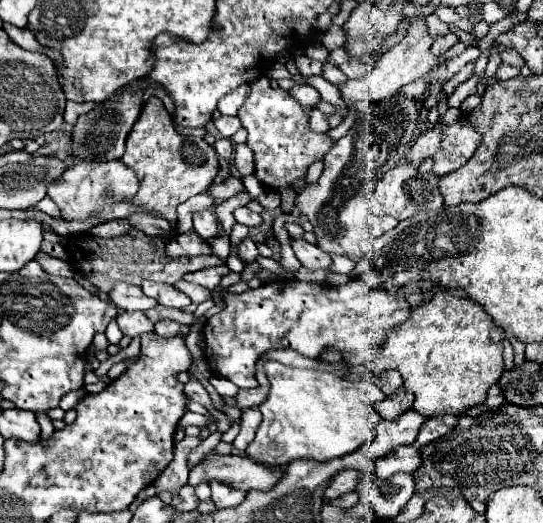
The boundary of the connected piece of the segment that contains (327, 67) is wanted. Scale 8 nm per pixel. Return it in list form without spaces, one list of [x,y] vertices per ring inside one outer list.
[[[324,61],[324,77],[326,77],[334,87],[340,87],[340,85],[346,81],[346,75],[344,75],[336,65],[332,65],[330,61]]]

